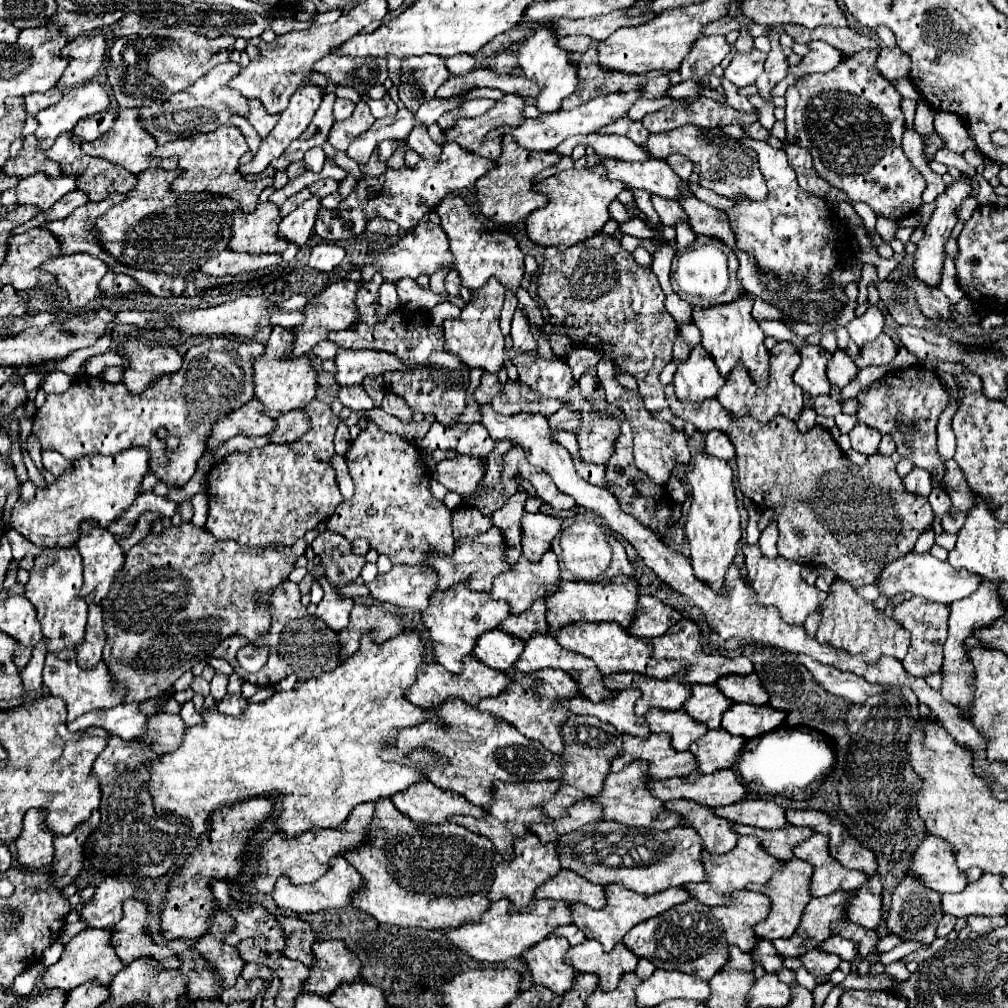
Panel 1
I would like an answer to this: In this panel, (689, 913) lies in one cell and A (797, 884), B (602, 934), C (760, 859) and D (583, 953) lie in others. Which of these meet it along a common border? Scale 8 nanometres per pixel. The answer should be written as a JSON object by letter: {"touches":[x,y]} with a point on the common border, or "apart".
{"A":{"touches":[769,907]},"B":{"touches":[652,917]},"C":{"touches":[717,905]},"D":{"touches":[630,950]}}

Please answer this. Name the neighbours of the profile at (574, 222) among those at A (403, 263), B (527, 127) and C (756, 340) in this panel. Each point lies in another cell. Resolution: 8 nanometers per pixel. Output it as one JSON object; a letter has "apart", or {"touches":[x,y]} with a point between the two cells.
{"A":"apart","B":"apart","C":"apart"}

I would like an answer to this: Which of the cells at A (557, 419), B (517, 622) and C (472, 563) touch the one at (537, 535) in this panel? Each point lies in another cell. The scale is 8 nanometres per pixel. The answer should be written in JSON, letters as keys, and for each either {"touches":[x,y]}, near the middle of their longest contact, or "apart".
{"A":"apart","B":"apart","C":"apart"}

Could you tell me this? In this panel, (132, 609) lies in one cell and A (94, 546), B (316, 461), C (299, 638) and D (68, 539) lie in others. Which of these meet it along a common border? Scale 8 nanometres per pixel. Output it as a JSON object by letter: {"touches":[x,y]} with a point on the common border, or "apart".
{"A":{"touches":[114,580]},"B":{"touches":[246,546]},"C":{"touches":[269,605]},"D":"apart"}

